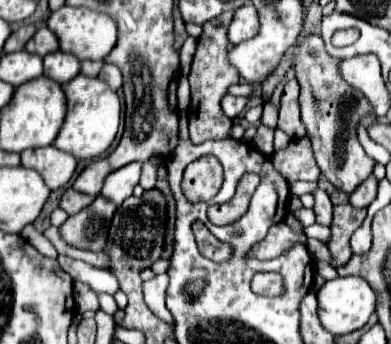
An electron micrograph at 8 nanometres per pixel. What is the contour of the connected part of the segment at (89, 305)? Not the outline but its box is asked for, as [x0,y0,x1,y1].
[75,286,99,312]

